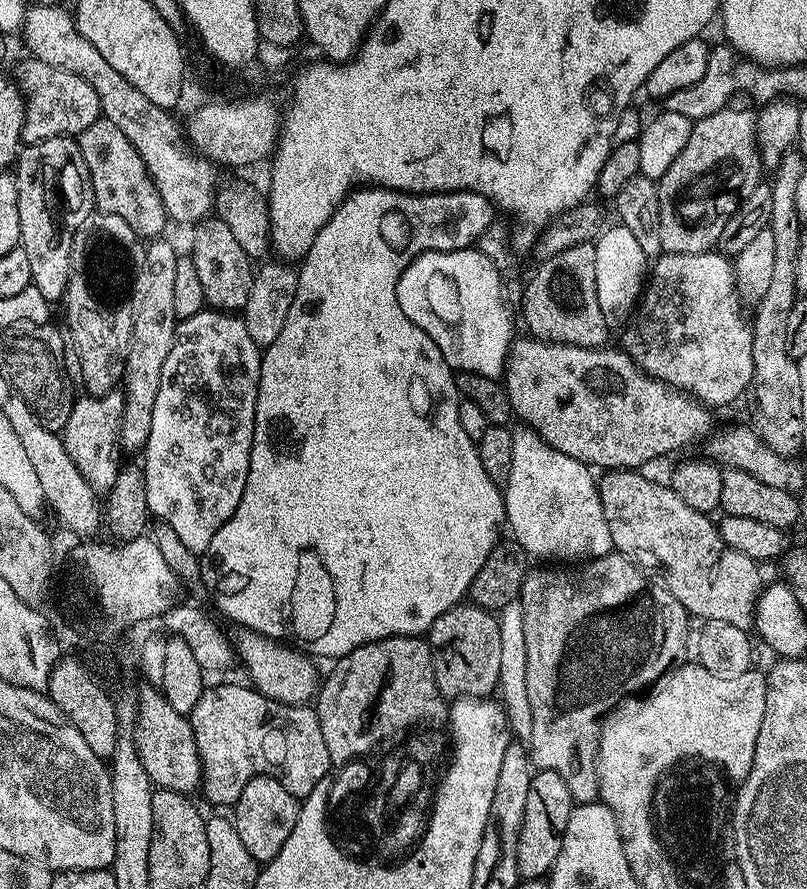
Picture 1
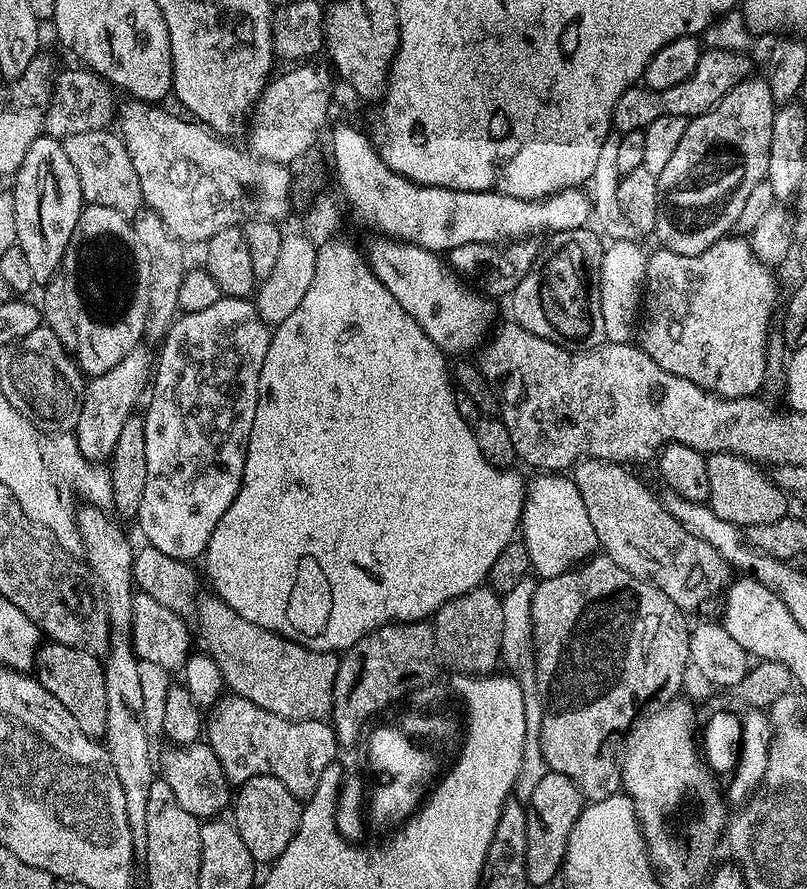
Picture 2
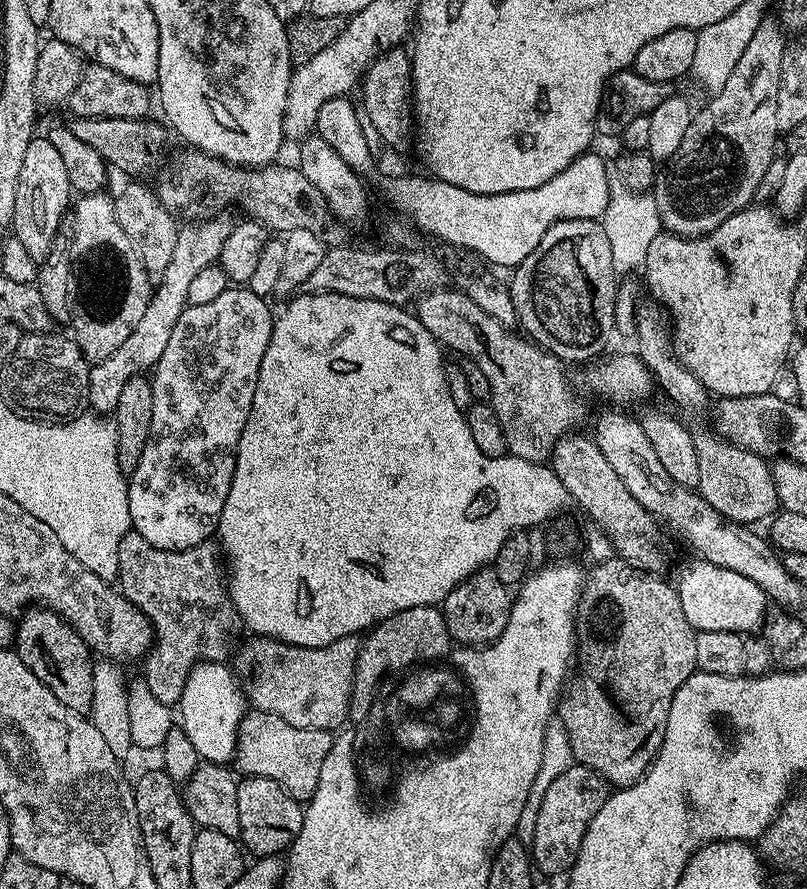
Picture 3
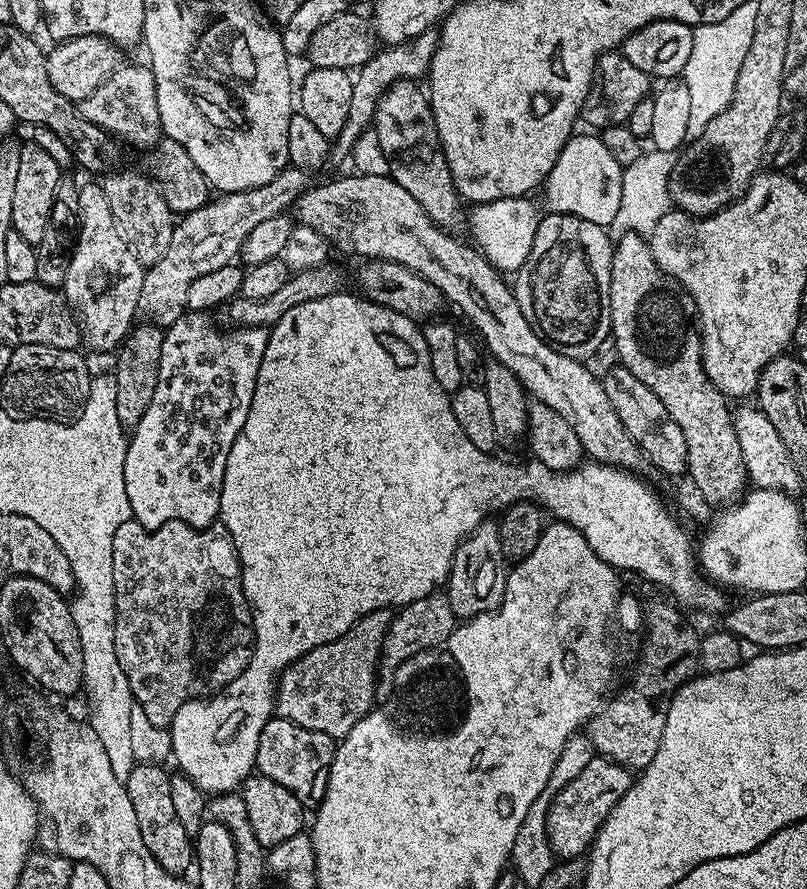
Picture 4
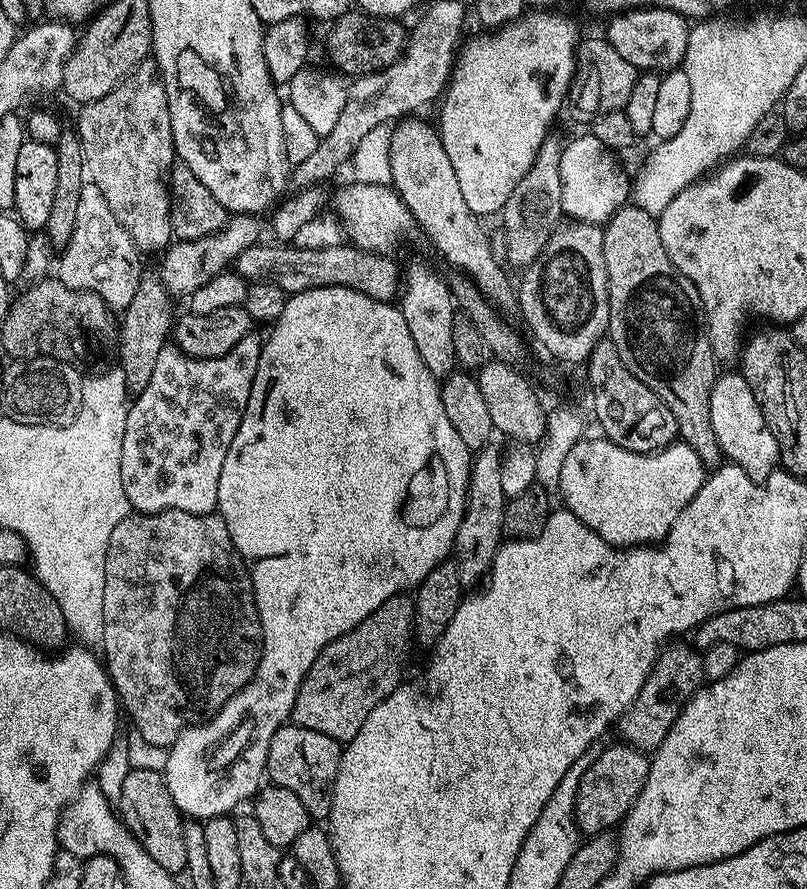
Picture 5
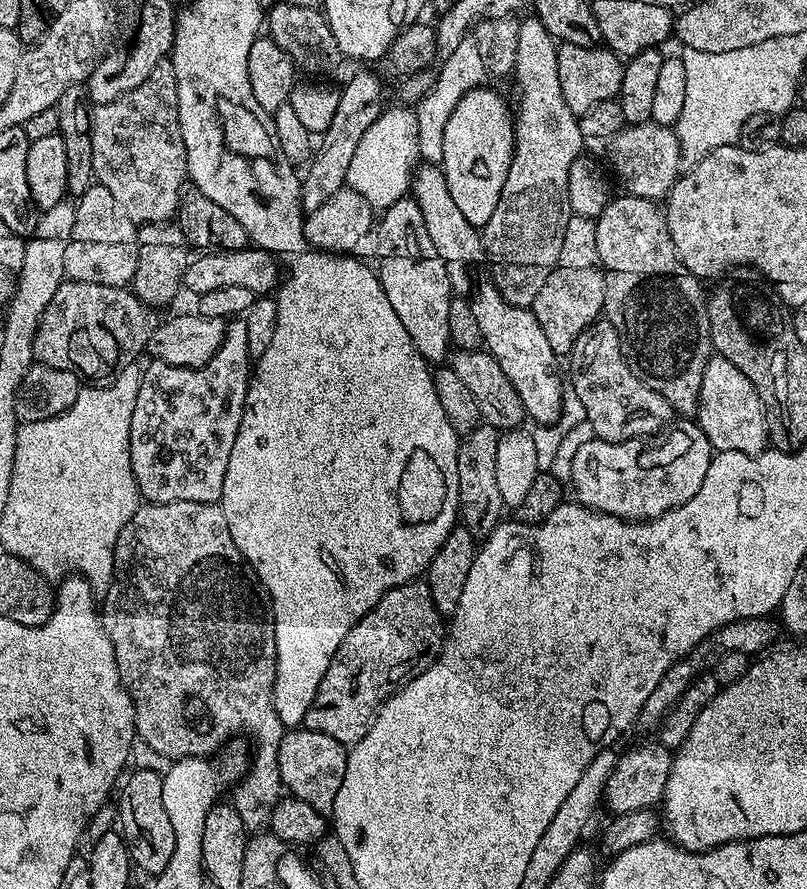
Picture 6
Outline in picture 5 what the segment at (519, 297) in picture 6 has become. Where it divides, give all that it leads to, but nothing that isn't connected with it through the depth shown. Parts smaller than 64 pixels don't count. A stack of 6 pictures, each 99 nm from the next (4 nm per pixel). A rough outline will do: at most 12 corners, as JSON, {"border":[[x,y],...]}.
{"border":[[545,139],[502,213],[504,252],[539,260],[564,216],[561,141]]}

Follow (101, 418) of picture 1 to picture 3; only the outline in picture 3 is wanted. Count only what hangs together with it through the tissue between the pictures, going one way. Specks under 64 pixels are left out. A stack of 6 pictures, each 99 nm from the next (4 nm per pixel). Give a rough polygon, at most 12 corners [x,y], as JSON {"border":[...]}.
{"border":[[233,221],[180,228],[170,266],[130,338],[89,367],[88,403],[115,413],[122,386],[155,369],[198,270]]}

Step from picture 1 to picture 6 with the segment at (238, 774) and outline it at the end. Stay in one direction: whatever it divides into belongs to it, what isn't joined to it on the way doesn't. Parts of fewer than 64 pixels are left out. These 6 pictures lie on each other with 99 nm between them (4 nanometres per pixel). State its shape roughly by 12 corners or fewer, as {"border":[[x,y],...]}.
{"border":[[300,726],[278,750],[280,783],[328,814],[345,745]]}

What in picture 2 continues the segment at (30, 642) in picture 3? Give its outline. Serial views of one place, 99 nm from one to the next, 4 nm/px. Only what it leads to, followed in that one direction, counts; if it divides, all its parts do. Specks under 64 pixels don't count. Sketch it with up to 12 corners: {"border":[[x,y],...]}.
{"border":[[44,642],[34,675],[87,736],[106,734],[101,657]]}

